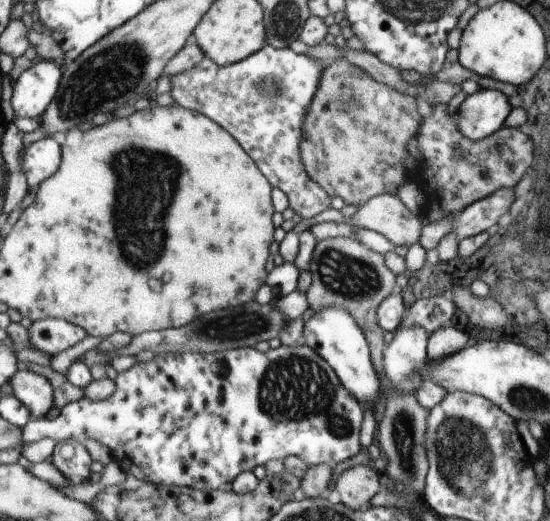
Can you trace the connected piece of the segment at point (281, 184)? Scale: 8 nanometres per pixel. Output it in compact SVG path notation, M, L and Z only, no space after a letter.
M266 43L249 58L229 66L219 66L214 60L204 57L191 69L170 77L169 93L173 103L179 107L199 112L201 115L207 116L207 119L218 123L223 131L227 131L255 163L269 185L277 187L285 193L288 207L293 210L293 213L299 215L301 221L309 220L329 207L329 197L327 197L325 189L319 187L307 175L299 155L303 117L317 91L321 71L323 71L322 64L317 63L310 56L294 53L289 47L275 48Z

